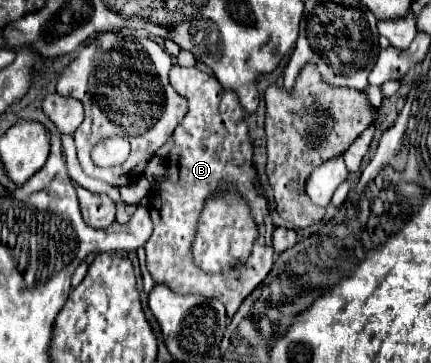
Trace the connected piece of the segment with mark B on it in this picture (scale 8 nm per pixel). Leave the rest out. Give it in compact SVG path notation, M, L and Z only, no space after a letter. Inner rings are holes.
M174 64L170 70L170 82L180 96L188 98L188 114L178 124L178 130L174 130L174 148L168 158L170 168L164 174L160 186L160 224L154 224L154 232L144 246L148 272L152 274L156 284L164 284L176 294L200 294L218 298L226 306L228 318L232 318L240 308L242 300L268 276L274 264L274 224L262 186L256 178L256 170L252 166L252 144L248 140L248 130L240 104L236 102L234 108L224 108L224 98L232 94L224 92L220 82L212 74L206 74L198 68L184 68ZM224 178L228 178L228 182L236 182L236 186L240 186L240 192L254 208L254 216L260 224L260 240L256 242L248 264L238 268L238 272L204 274L192 262L192 234L196 230L196 218L200 216L204 198L212 190L216 190L216 186Z

